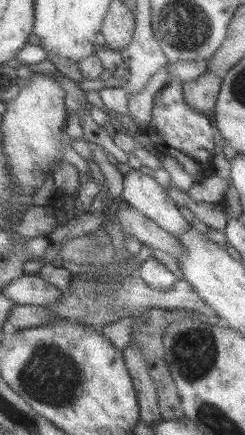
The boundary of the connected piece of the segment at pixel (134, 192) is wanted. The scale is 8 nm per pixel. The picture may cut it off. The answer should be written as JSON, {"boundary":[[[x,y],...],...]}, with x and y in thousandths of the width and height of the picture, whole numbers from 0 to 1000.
{"boundary":[[[539,389],[514,402],[510,437],[494,455],[718,543],[759,538],[792,524],[792,515],[751,501],[743,476],[694,451],[686,434],[629,405],[604,405],[580,391]]]}

